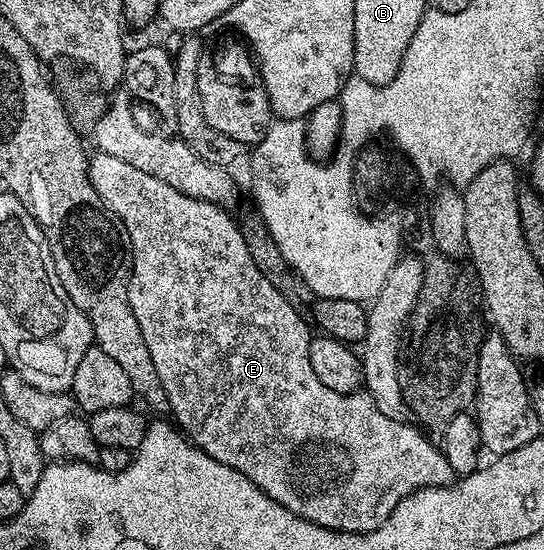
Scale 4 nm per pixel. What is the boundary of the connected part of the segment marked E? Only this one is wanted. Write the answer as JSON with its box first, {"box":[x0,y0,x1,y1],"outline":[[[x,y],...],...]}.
{"box":[89,151,456,533],"outline":[[[101,151],[95,154],[95,157],[93,154],[89,158],[92,187],[96,187],[100,199],[104,199],[106,206],[124,223],[132,243],[134,270],[130,272],[130,290],[128,291],[128,299],[132,303],[132,315],[136,315],[136,323],[140,323],[144,343],[149,353],[152,354],[152,363],[156,363],[156,375],[160,375],[160,383],[166,392],[166,398],[170,404],[169,412],[174,413],[173,420],[177,428],[199,449],[202,449],[212,459],[252,479],[252,483],[256,483],[260,491],[264,491],[272,500],[280,503],[296,516],[306,521],[315,521],[318,525],[329,529],[338,529],[341,533],[372,531],[380,527],[380,523],[384,523],[384,519],[388,519],[388,515],[396,511],[400,499],[412,495],[412,491],[424,487],[448,485],[455,480],[456,475],[448,459],[435,442],[433,445],[429,441],[431,438],[425,432],[419,431],[413,424],[412,426],[406,425],[410,423],[405,420],[384,415],[384,411],[380,411],[380,407],[372,403],[370,394],[365,391],[352,393],[332,391],[332,387],[324,387],[324,383],[316,379],[316,371],[312,371],[312,359],[310,358],[311,326],[292,309],[291,303],[288,303],[277,287],[260,273],[260,267],[252,261],[252,254],[248,251],[239,222],[235,218],[230,218],[226,214],[229,212],[223,206],[184,195],[176,191],[176,187],[168,187],[168,183],[144,171],[136,171],[136,167],[132,167],[132,163],[124,163],[124,159],[116,159]]]}

